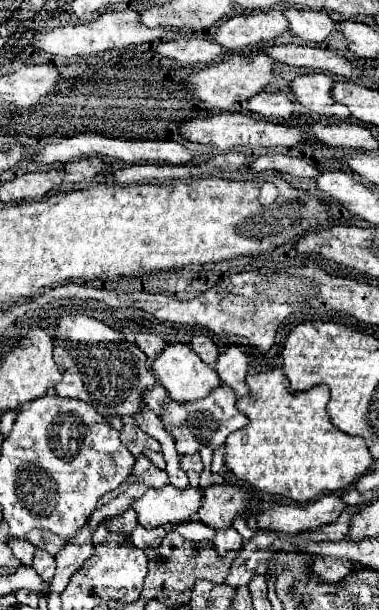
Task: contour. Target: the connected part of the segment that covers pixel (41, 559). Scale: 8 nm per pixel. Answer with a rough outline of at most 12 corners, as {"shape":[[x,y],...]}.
{"shape":[[45,548],[35,550],[33,568],[51,578],[55,558]]}

